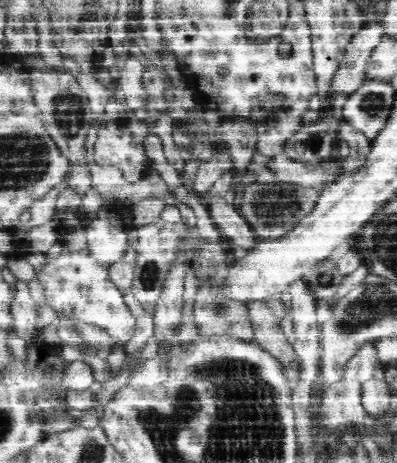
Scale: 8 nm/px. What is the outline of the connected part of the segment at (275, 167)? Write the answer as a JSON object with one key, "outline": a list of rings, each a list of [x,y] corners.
{"outline":[[[282,153],[277,154],[276,156],[270,156],[267,167],[275,174],[279,181],[296,182],[298,184],[302,183],[318,188],[319,191],[321,191],[328,182],[332,182],[336,176],[340,176],[340,168],[338,168],[336,164],[318,164],[318,166],[314,166],[312,162],[299,162],[288,156],[284,156]]]}

